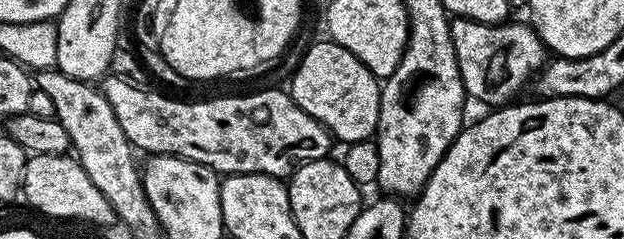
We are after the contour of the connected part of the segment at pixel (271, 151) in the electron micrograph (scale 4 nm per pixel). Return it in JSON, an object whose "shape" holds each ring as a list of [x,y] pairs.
{"shape":[[[110,73],[99,89],[134,151],[146,150],[149,156],[174,154],[176,158],[210,166],[221,176],[255,174],[280,179],[292,175],[305,162],[330,157],[329,131],[295,105],[284,89],[261,90],[242,98],[176,102],[165,94],[140,90],[121,76]]]}

